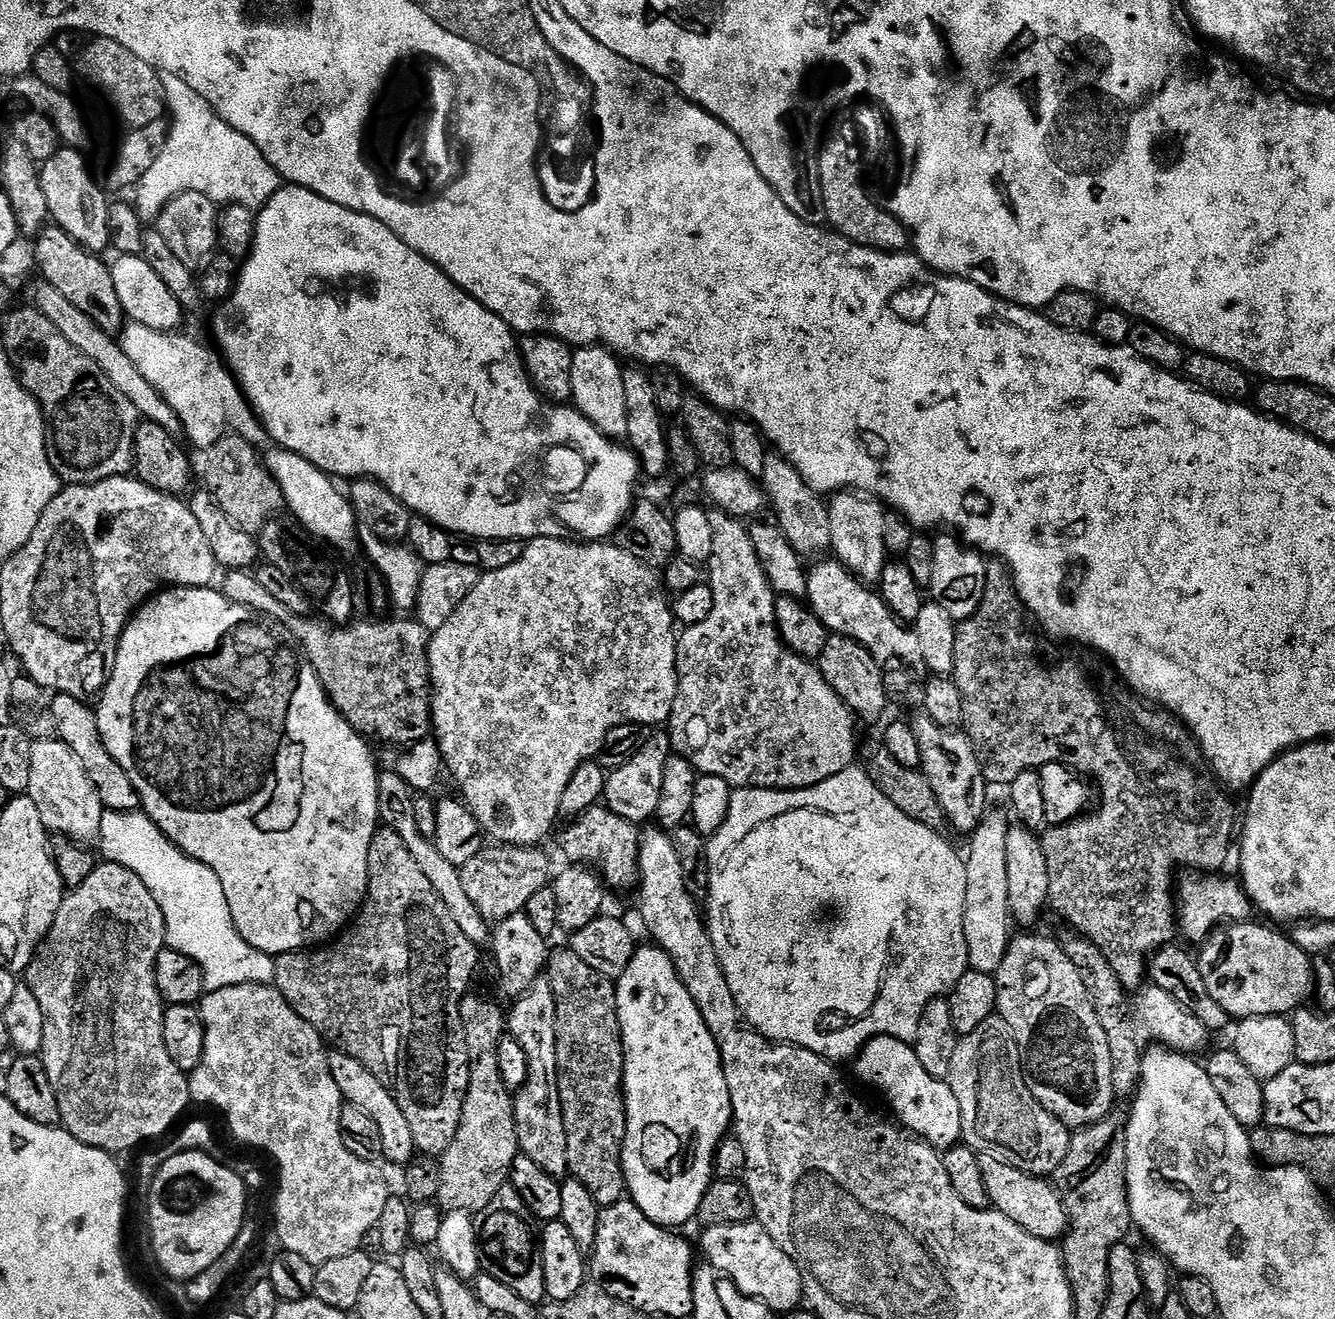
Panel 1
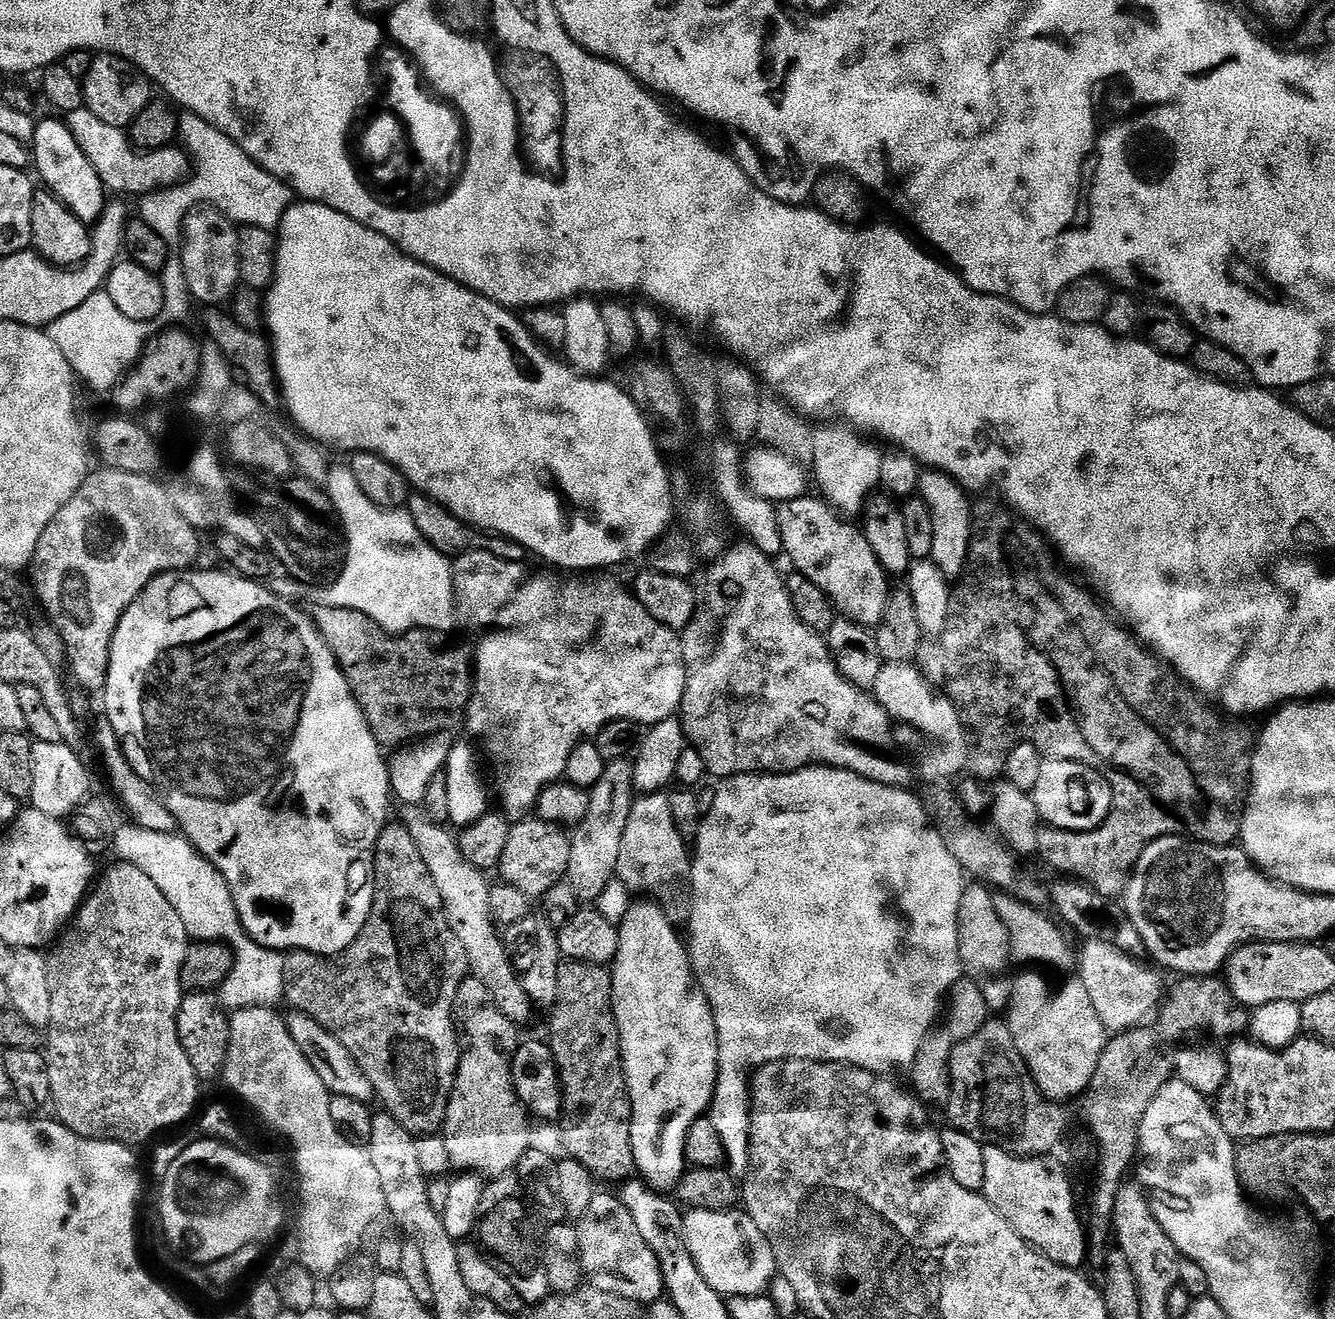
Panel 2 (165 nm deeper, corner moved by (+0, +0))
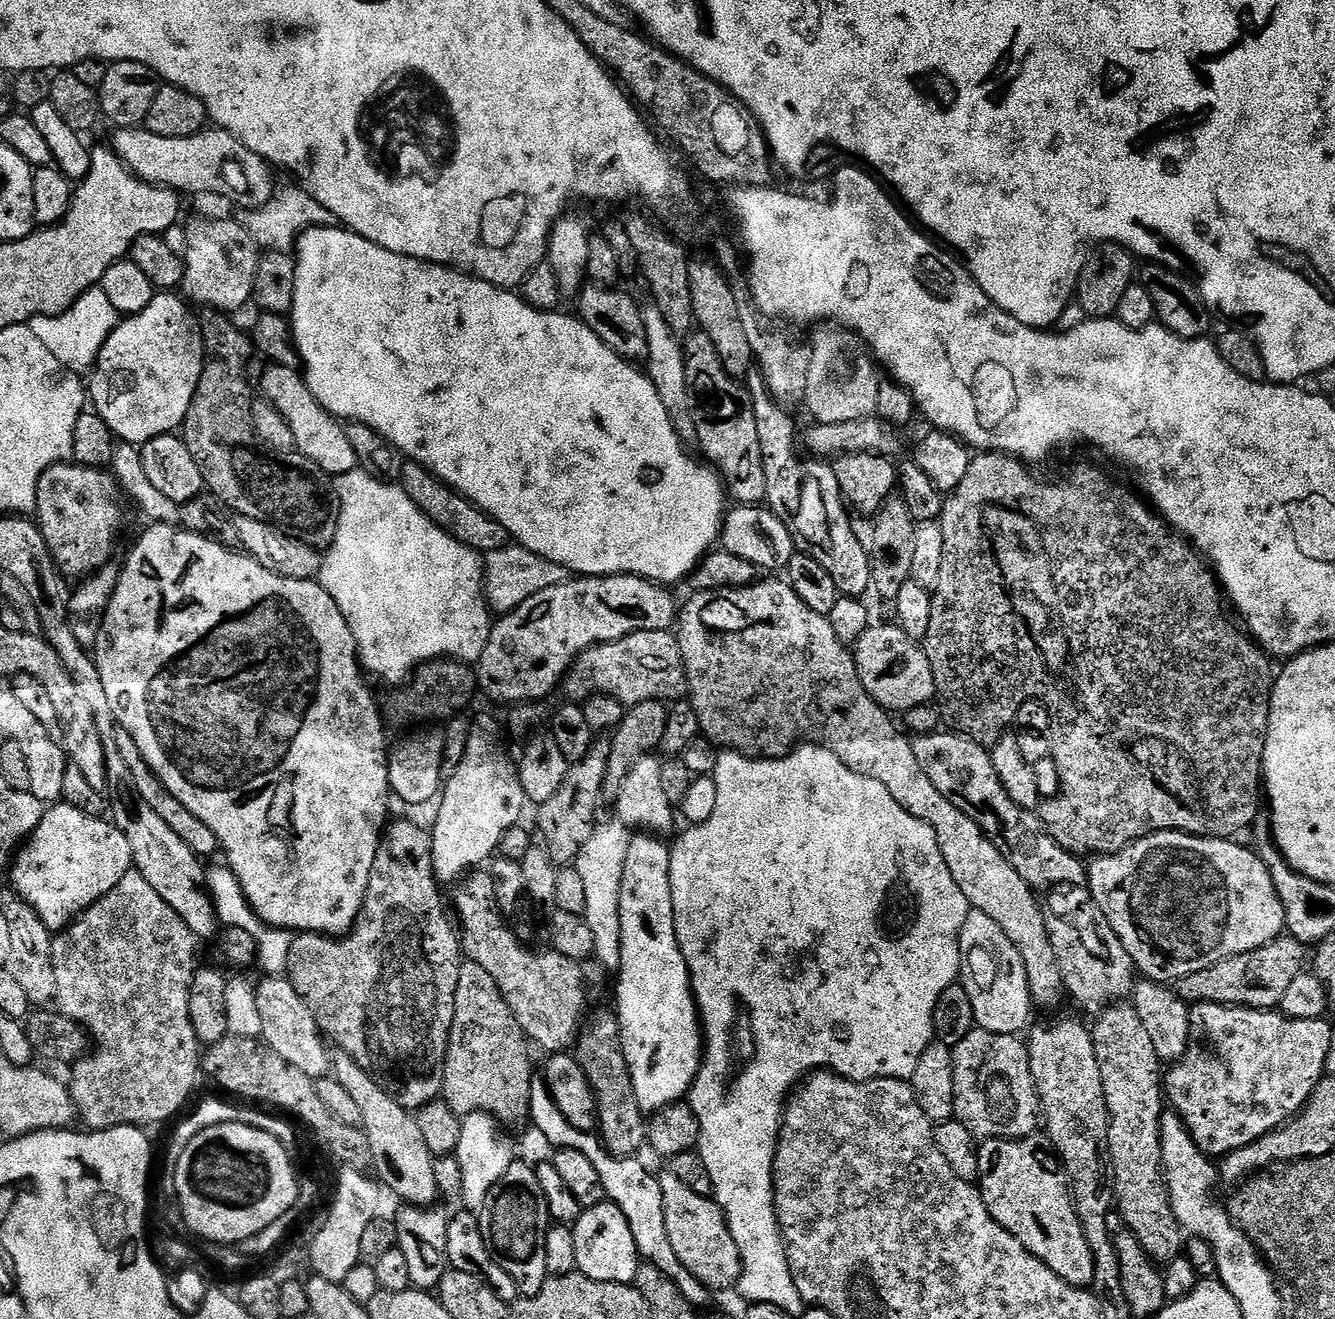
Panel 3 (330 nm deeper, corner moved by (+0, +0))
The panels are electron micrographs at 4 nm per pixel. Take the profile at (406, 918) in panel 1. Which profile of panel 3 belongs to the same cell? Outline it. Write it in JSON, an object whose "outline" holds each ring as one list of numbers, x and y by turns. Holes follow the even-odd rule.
{"outline":[[393,819,387,825,382,836,382,843,378,854,374,858,374,870,370,870,370,882,364,895,364,905,358,914,351,932,337,938,334,936,322,936,318,932,301,932,293,935,290,946,290,958,288,959,288,971,286,979,292,983,294,990,302,994,302,1002,310,1006,310,1014,318,1022,321,1033,339,1051,350,1054,398,1106,409,1110,419,1110,432,1100,441,1099,444,1090,444,1059,448,1053,448,1039,452,1033,452,1023,454,1022,454,994,458,990,458,974,462,963,462,941,458,935,457,925,453,917,444,909,444,904,440,901,441,885,436,878,436,872,432,868,432,837,427,831,424,832,412,820]]}

